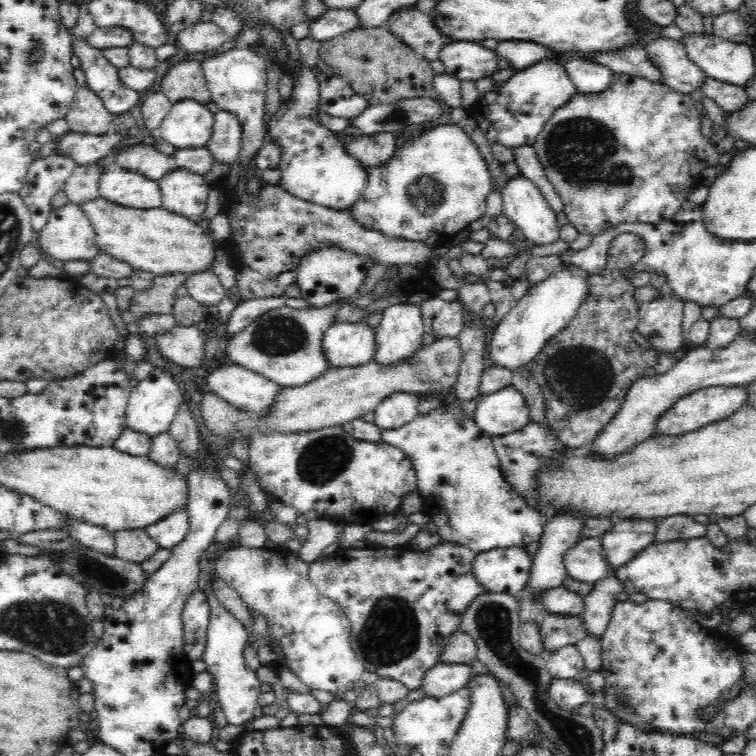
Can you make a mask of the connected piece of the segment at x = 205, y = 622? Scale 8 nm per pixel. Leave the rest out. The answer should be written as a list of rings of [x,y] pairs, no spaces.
[[[194,592],[182,611],[184,629],[184,652],[191,662],[202,660],[207,643],[207,628],[210,622],[210,607],[207,596]]]

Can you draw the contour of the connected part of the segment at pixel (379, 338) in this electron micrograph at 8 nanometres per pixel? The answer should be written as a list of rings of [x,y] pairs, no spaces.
[[[398,303],[386,308],[375,332],[373,361],[381,365],[408,362],[422,350],[424,333],[420,307]]]

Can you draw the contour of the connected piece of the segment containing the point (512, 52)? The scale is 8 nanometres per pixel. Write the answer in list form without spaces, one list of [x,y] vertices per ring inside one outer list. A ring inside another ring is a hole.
[[[504,41],[497,46],[497,55],[506,58],[512,69],[520,71],[534,63],[542,62],[548,56],[546,47],[528,41]]]

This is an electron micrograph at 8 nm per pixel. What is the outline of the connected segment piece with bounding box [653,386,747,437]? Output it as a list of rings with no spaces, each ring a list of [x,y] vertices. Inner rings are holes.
[[[710,386],[695,390],[674,402],[668,410],[656,422],[656,430],[653,436],[658,435],[683,435],[701,429],[703,426],[729,418],[740,410],[747,400],[747,389],[740,386]]]

